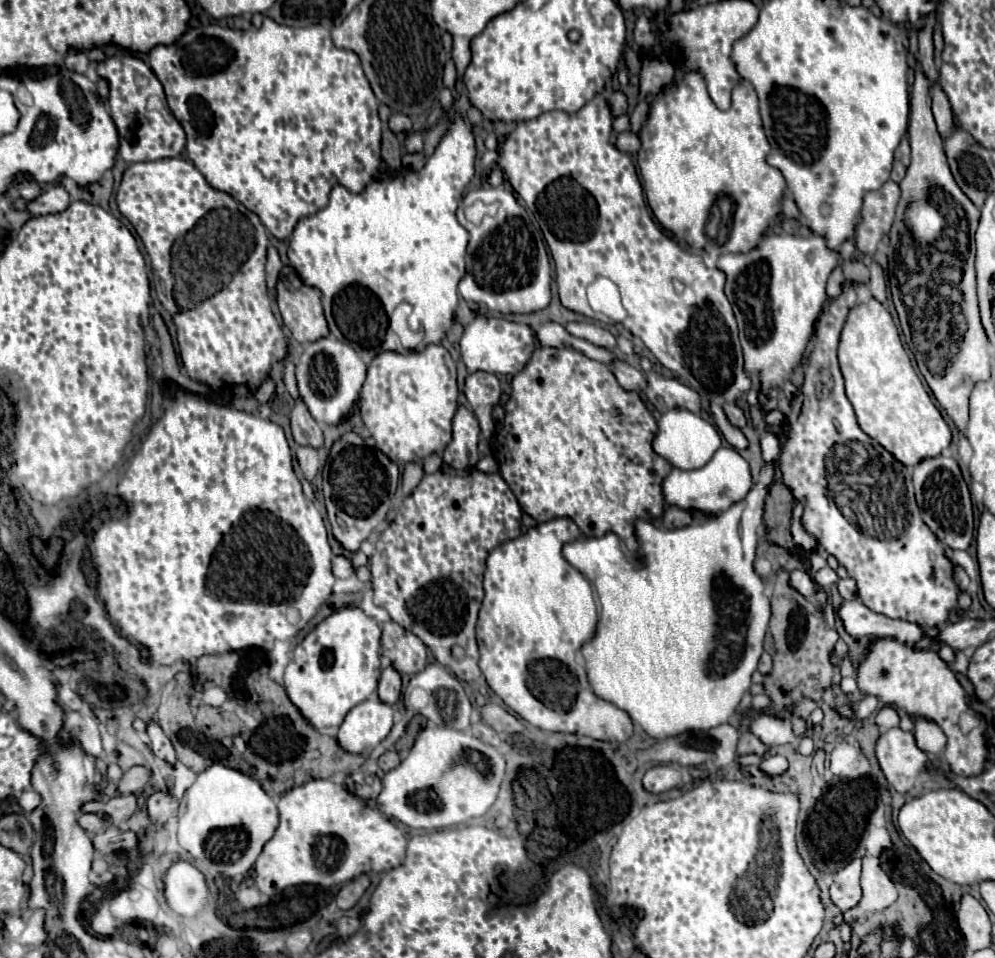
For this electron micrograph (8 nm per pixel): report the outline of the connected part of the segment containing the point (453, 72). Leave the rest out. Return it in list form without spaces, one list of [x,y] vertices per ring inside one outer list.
[[[449,60],[444,68],[444,74],[443,74],[444,85],[450,88],[451,90],[454,90],[457,78],[458,74],[455,64],[452,60]]]

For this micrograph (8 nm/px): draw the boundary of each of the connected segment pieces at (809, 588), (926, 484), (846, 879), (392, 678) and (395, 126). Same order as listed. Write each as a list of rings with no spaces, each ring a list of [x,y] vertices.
[[[800,569],[790,573],[790,585],[806,599],[812,599],[812,595],[816,593],[816,583],[812,581],[812,577],[806,571],[800,571]]]
[[[944,455],[928,457],[914,467],[912,477],[914,477],[916,501],[922,519],[930,527],[930,531],[938,537],[938,541],[946,543],[948,547],[966,549],[974,537],[974,519],[972,519],[970,493],[962,479],[958,463],[952,457],[944,457]]]
[[[852,859],[844,869],[834,875],[830,885],[830,897],[840,911],[848,911],[858,905],[862,897],[860,889],[860,859]]]
[[[386,667],[378,681],[378,699],[386,705],[396,705],[400,699],[400,693],[402,693],[400,673],[396,669]]]
[[[394,113],[388,121],[388,127],[394,135],[398,133],[410,133],[412,131],[412,121],[406,117],[406,115],[400,115],[400,113]]]

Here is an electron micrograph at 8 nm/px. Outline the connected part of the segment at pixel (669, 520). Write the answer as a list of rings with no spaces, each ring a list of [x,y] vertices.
[[[666,507],[664,509],[664,515],[662,515],[662,525],[666,529],[672,529],[672,527],[686,527],[692,523],[692,515],[684,509],[678,509],[678,507]]]

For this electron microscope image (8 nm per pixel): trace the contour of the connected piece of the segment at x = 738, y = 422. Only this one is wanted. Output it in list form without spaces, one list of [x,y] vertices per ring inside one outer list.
[[[724,403],[722,409],[724,409],[728,421],[730,421],[734,427],[744,427],[744,425],[746,425],[746,419],[744,419],[742,409],[738,409],[734,403]]]

